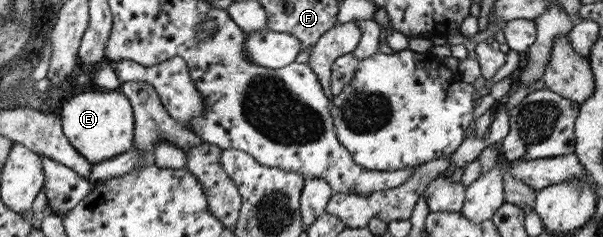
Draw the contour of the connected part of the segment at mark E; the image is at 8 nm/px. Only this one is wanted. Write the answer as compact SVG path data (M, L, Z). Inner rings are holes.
M91 87L78 90L63 104L60 117L64 136L80 156L91 164L101 163L114 156L126 153L134 139L134 114L126 96L119 90L106 90Z

